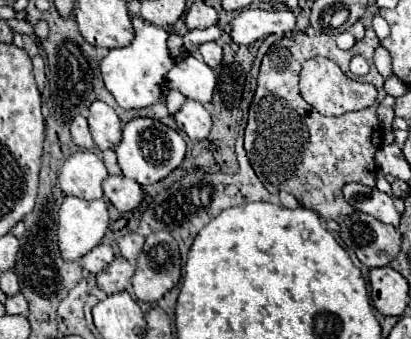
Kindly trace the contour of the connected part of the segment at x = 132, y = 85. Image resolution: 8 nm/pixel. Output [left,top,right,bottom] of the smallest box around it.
[99,16,189,110]

